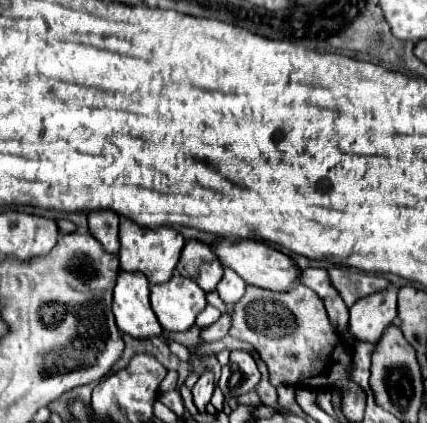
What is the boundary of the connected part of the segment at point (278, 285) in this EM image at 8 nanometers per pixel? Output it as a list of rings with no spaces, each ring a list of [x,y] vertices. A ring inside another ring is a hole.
[[[224,237],[224,239],[218,239],[212,247],[222,267],[230,267],[232,271],[236,271],[246,281],[246,285],[262,287],[270,291],[290,291],[298,283],[298,267],[292,263],[292,259],[266,243],[260,243],[256,239],[230,241]]]

